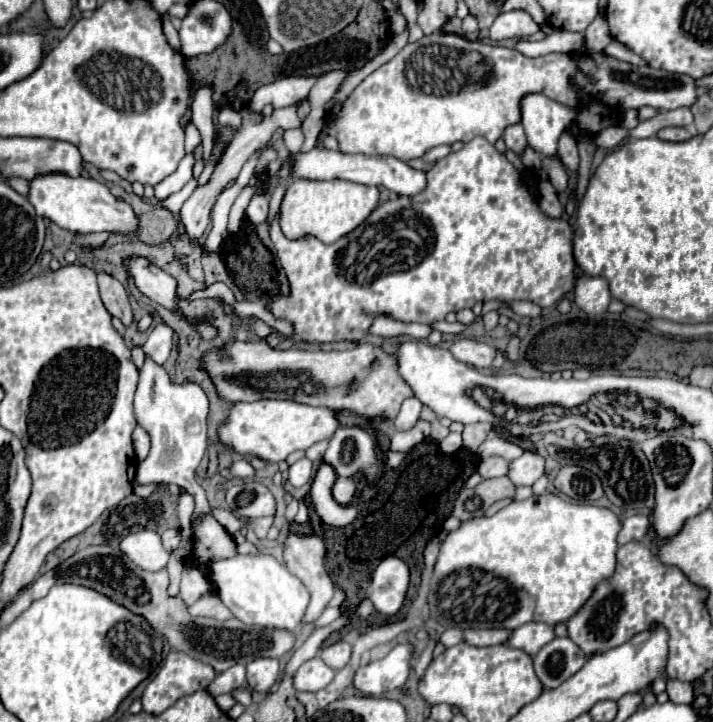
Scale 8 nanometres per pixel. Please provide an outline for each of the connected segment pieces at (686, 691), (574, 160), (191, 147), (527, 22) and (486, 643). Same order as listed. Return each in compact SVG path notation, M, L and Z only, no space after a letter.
M668 679L666 692L669 700L676 704L691 704L694 699L694 688L689 682Z
M564 131L564 135L560 137L558 157L566 165L566 169L570 169L570 171L576 171L578 169L578 147L576 147L576 139L568 131Z
M190 123L190 125L186 127L186 151L188 151L188 153L194 153L194 151L200 147L200 143L202 143L200 133L198 133L198 129L194 127L194 123Z
M508 11L496 17L494 25L490 27L488 37L492 41L504 41L504 39L524 39L538 31L540 27L532 21L532 17L526 11Z
M466 629L464 641L476 647L490 647L490 645L504 643L508 639L508 633L510 631L504 631L504 629Z

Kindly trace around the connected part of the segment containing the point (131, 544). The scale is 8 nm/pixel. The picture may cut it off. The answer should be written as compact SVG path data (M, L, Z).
M142 529L129 533L119 544L122 553L136 561L146 571L160 571L168 563L168 551L162 547L157 532Z

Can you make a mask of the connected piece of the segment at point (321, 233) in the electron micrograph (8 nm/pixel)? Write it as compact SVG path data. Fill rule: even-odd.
M296 179L280 205L280 227L288 239L302 239L314 237L326 245L336 243L344 235L352 233L360 227L370 213L378 207L378 189L364 187L352 181L310 181L310 179Z

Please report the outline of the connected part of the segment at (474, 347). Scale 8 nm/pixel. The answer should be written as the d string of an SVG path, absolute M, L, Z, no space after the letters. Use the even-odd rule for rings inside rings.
M458 339L452 343L450 351L458 361L472 365L476 369L490 367L494 359L494 347L490 347L488 343L474 341L474 339Z

